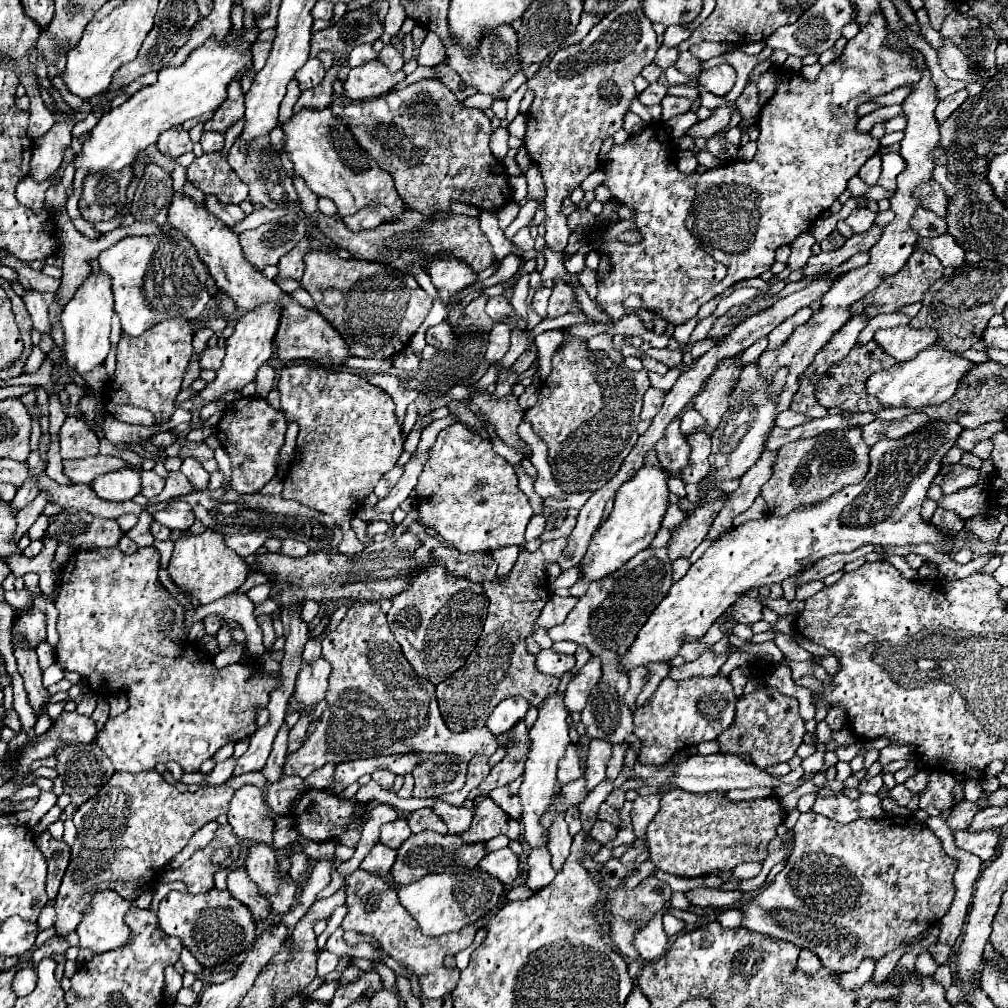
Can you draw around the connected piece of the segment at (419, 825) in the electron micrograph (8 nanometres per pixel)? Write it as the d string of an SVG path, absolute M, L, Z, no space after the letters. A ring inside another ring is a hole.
M422 808L422 810L416 810L416 812L410 812L408 814L408 824L412 828L412 832L422 832L422 830L434 830L434 832L440 832L440 834L446 834L446 824L430 810L430 808Z

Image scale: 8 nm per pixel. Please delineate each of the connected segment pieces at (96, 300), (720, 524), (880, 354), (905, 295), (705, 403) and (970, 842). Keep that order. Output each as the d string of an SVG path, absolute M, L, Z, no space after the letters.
M92 272L82 286L76 290L74 298L64 306L60 316L64 330L64 360L66 366L76 370L80 376L98 368L110 350L110 320L114 316L114 298L110 290L110 278L100 272Z
M764 452L760 456L760 460L754 464L754 468L750 468L742 478L740 478L740 486L736 492L730 494L730 498L726 500L724 508L718 512L716 520L712 522L712 528L708 532L706 538L716 538L718 534L722 534L724 530L732 528L732 520L734 516L742 514L744 510L748 510L752 506L752 502L756 500L756 496L760 496L760 486L770 478L770 470L774 464L774 456L776 452Z
M868 342L864 346L854 346L850 350L850 354L836 366L832 366L826 374L822 374L820 378L814 378L816 380L816 398L822 406L826 408L832 408L832 406L838 406L842 410L854 410L854 412L876 412L880 410L882 406L878 404L876 398L868 396L866 394L866 380L870 374L878 372L878 370L884 370L884 368L890 368L894 362L894 358L890 358L884 350L880 350L876 346L876 342Z
M916 250L906 262L906 268L902 268L902 272L886 280L886 290L874 290L866 296L866 314L876 316L882 312L894 312L904 304L920 302L926 288L942 274L944 266L934 254Z
M736 354L734 358L726 358L722 360L714 374L708 378L706 386L702 388L702 392L696 396L694 400L694 408L700 410L700 414L706 420L706 434L712 436L712 432L716 430L722 414L728 408L728 394L732 392L738 376L740 376L740 366L734 366L734 360L740 354Z
M992 830L976 832L976 834L954 832L954 842L956 842L956 846L960 850L976 854L986 862L986 860L990 860L994 856L994 850L996 850L996 844L998 844L998 834L992 832Z

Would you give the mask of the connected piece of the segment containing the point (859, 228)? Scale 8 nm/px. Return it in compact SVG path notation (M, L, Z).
M856 208L856 210L850 212L850 216L848 216L844 222L852 228L854 234L862 234L862 232L866 232L866 230L872 226L874 218L876 218L876 214L870 212L868 208L862 208L862 210Z

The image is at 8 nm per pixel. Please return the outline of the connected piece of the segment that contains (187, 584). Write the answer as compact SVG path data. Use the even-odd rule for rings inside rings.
M206 530L204 534L190 536L184 534L174 542L174 554L168 564L168 572L172 580L182 588L184 594L190 598L196 598L200 604L210 604L214 600L220 600L232 592L236 592L246 576L248 576L248 566L244 558L234 554L230 548L224 546L224 536L214 530Z

